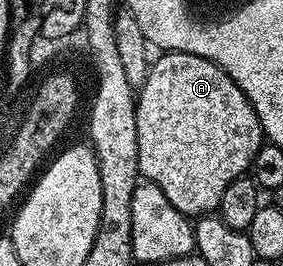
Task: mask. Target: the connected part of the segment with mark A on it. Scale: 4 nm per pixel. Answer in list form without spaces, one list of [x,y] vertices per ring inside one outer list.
[[[163,52],[158,62],[149,66],[146,81],[137,90],[136,151],[138,172],[149,184],[168,195],[168,203],[185,217],[197,219],[217,210],[228,183],[243,176],[253,166],[256,151],[264,143],[262,124],[252,103],[232,83],[215,61],[200,59],[191,53]]]

